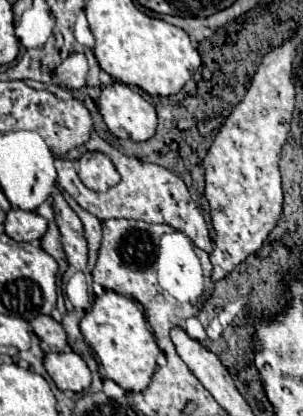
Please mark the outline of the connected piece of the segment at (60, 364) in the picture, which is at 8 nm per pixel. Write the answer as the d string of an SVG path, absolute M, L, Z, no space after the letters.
M70 349L62 353L48 353L44 359L44 365L60 391L82 393L92 383L88 365L82 361L80 355L76 355Z

